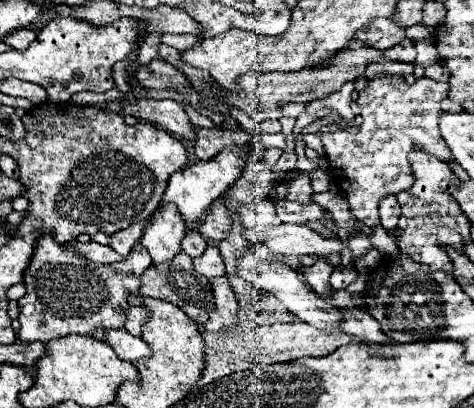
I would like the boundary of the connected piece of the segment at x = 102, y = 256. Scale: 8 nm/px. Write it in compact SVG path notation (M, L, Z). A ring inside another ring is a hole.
M73 242L71 248L75 252L79 252L79 256L83 256L91 262L99 262L99 264L113 264L113 262L123 260L123 256L115 254L115 250L111 246L101 246L101 244L95 244L95 242L87 242L87 244Z

